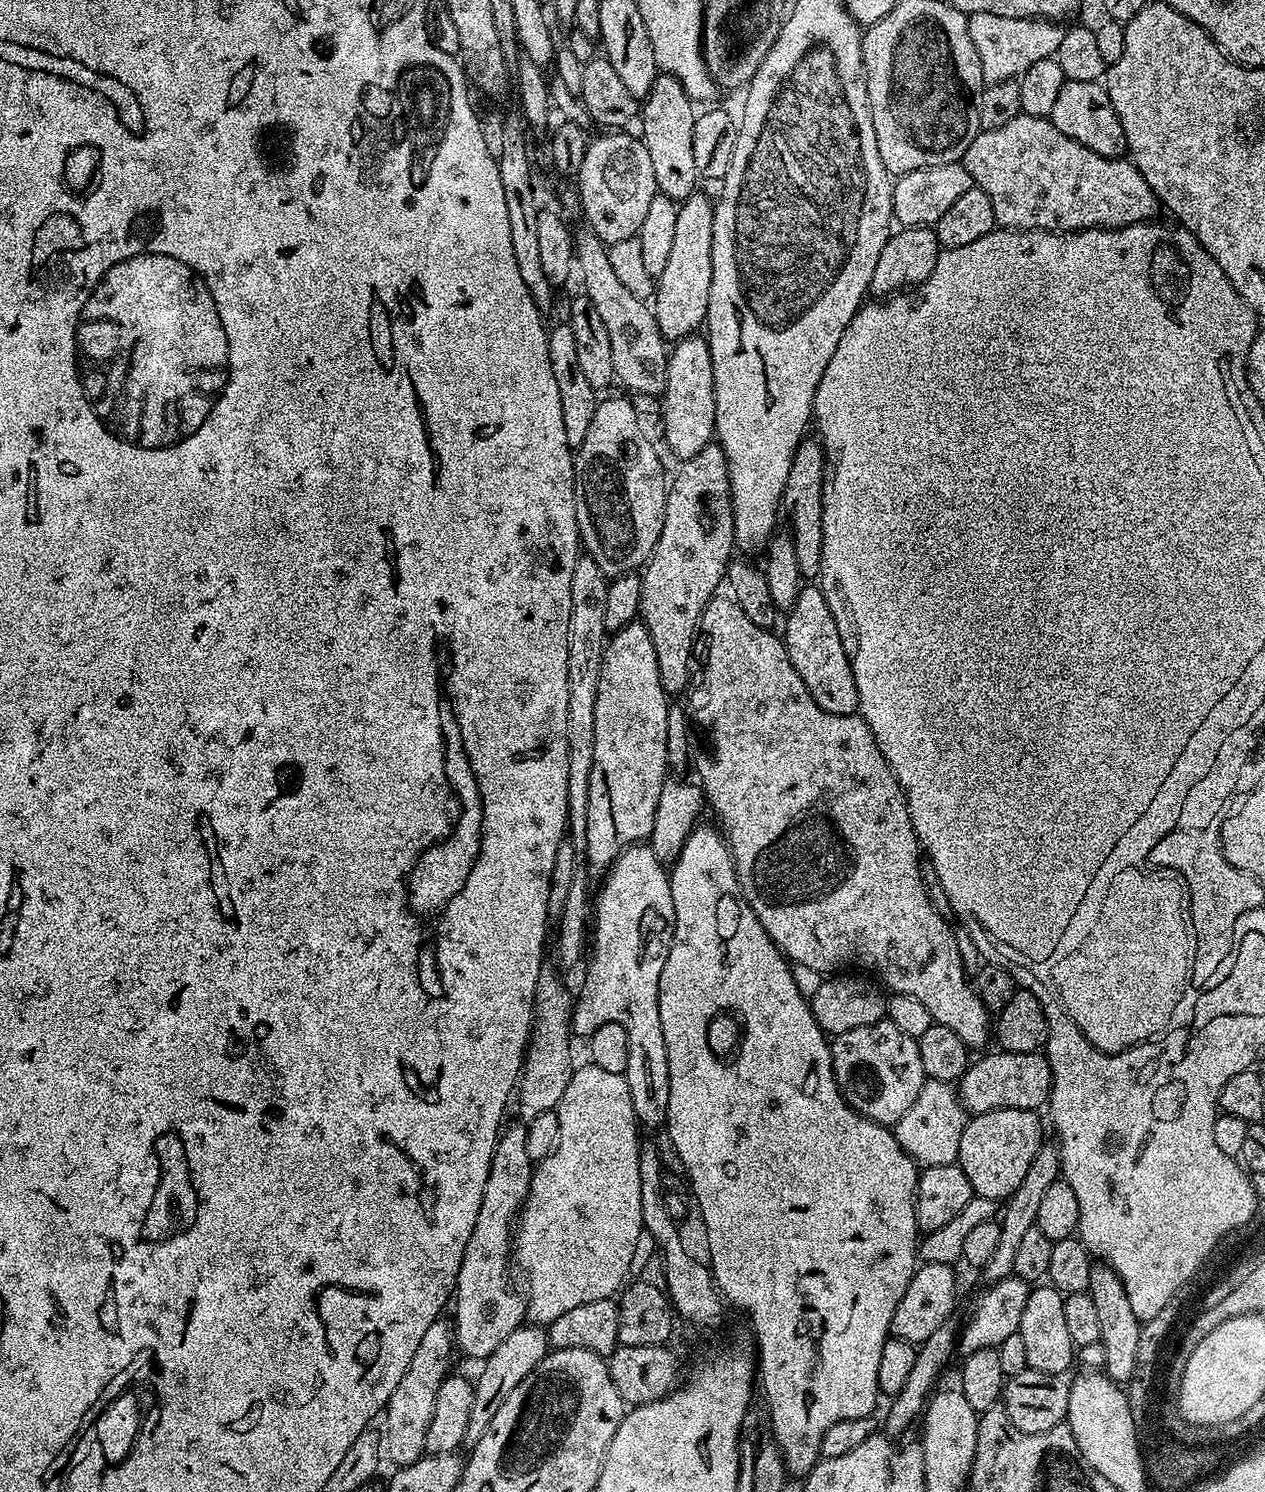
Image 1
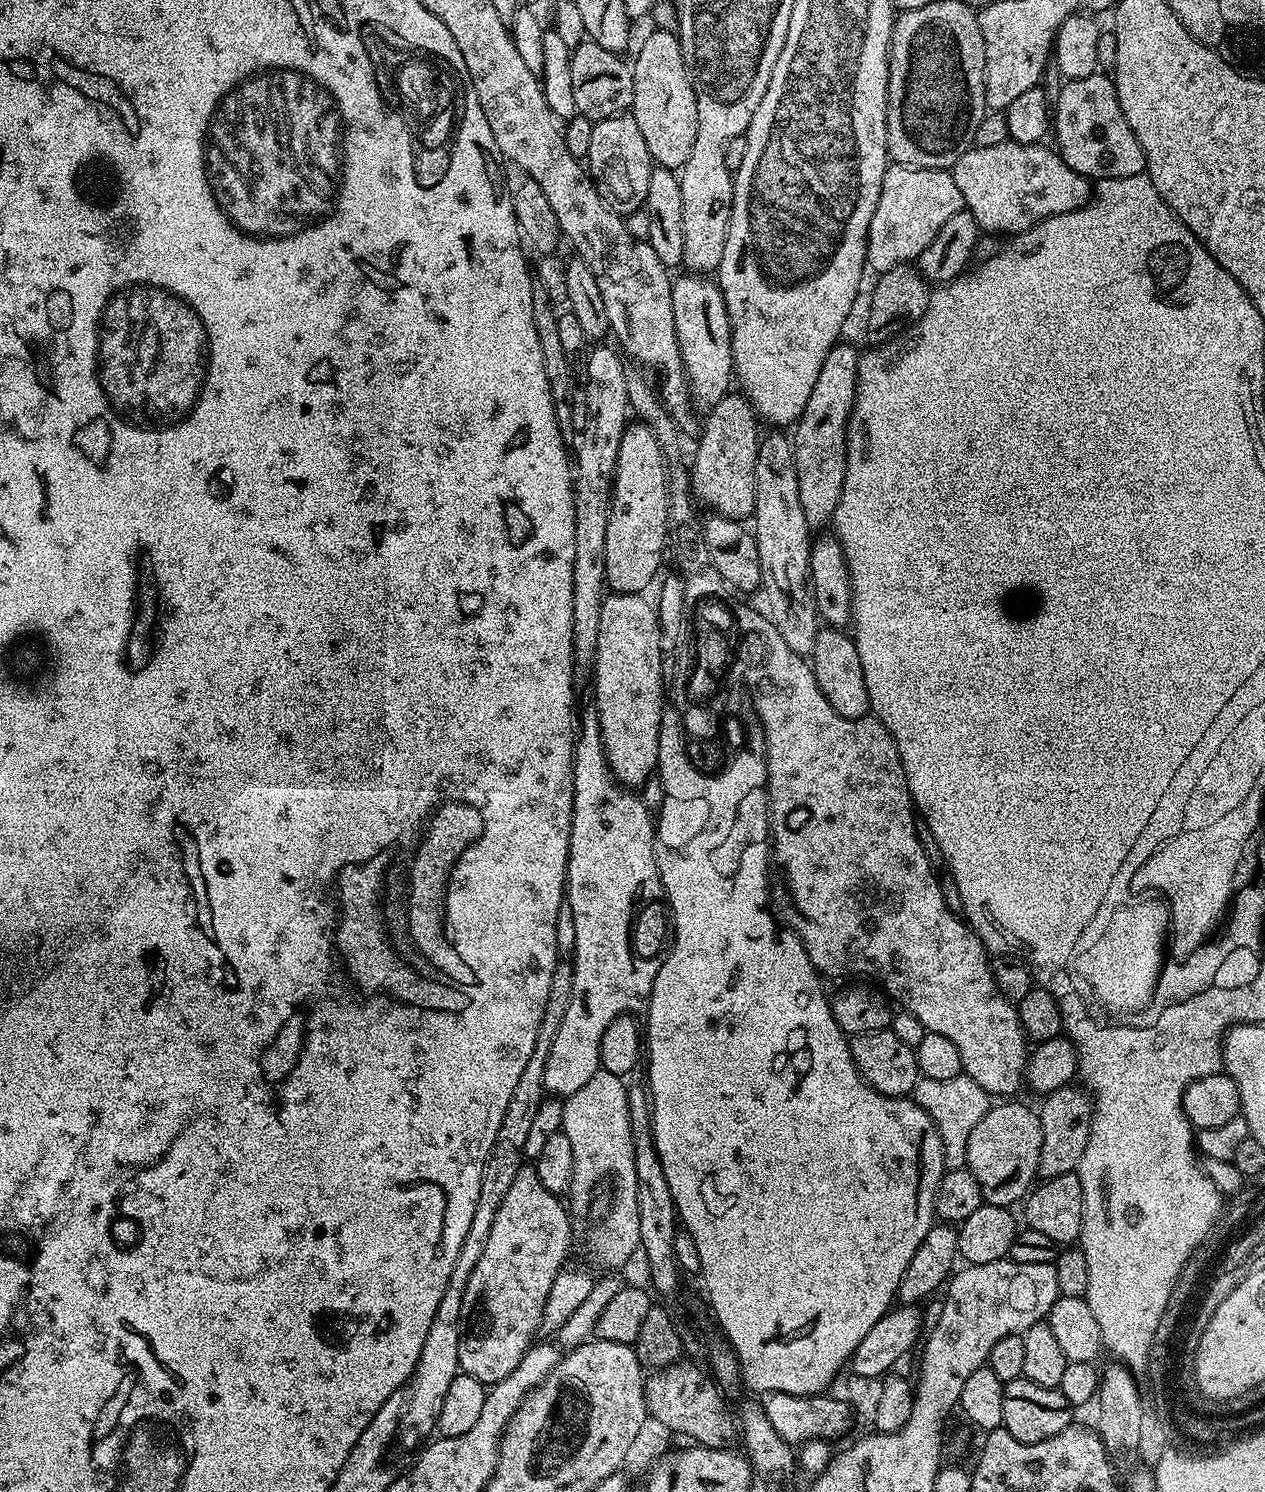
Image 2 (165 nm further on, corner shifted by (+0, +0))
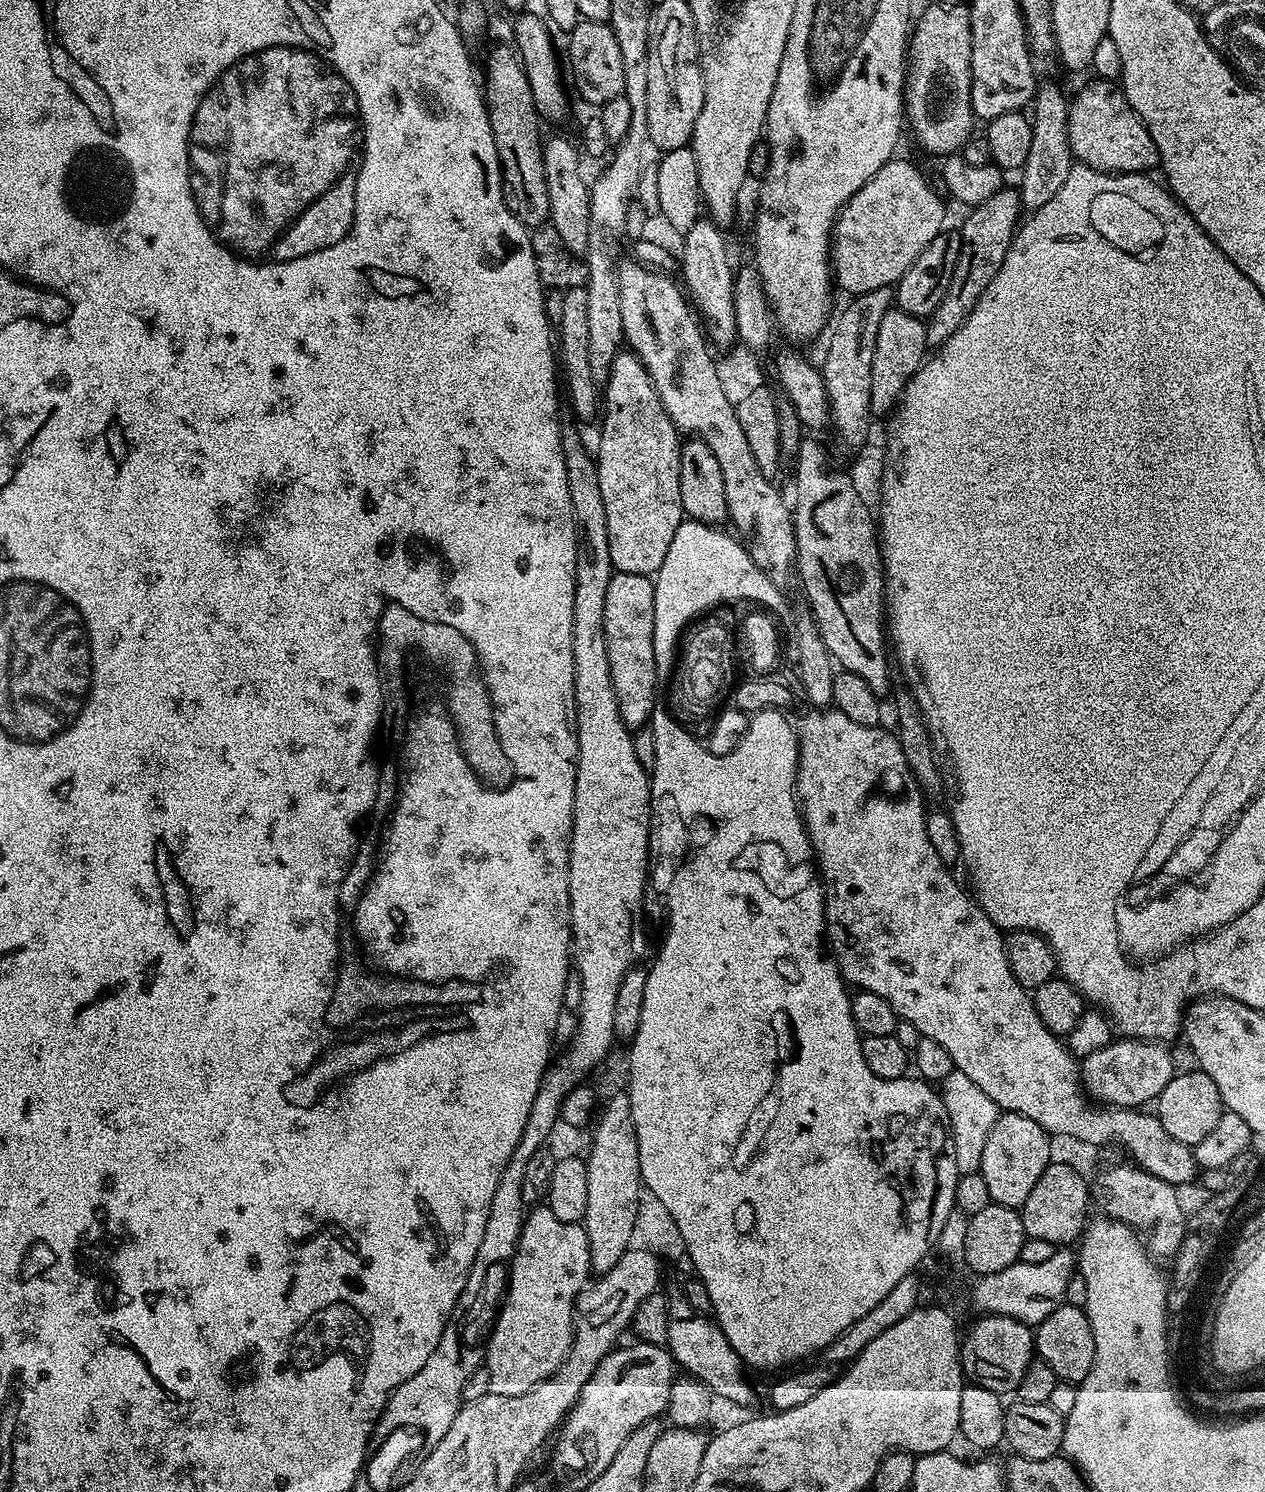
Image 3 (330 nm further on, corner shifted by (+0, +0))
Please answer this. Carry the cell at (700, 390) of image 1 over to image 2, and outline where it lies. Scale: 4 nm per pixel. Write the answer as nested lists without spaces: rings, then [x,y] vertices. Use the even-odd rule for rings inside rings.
[[[683,274],[676,276],[672,282],[672,305],[674,306],[674,330],[678,330],[678,350],[682,350],[682,362],[688,375],[688,391],[692,394],[692,406],[697,413],[707,414],[718,402],[722,402],[724,396],[729,395],[731,384],[734,384],[734,365],[732,363],[732,331],[730,330],[730,318],[726,314],[726,302],[722,298],[722,290],[719,283],[708,274]]]

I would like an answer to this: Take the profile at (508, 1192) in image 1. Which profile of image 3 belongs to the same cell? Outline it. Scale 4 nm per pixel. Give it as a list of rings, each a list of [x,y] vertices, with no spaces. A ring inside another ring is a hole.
[[[536,1206],[524,1217],[524,1225],[518,1238],[516,1252],[512,1255],[510,1269],[512,1273],[508,1276],[508,1297],[504,1300],[504,1305],[500,1308],[500,1317],[496,1320],[496,1325],[492,1328],[492,1337],[488,1340],[488,1356],[486,1352],[486,1367],[490,1374],[489,1393],[493,1396],[521,1396],[529,1392],[534,1386],[538,1386],[548,1376],[552,1376],[558,1369],[560,1363],[568,1357],[568,1351],[572,1345],[572,1329],[574,1327],[574,1313],[576,1311],[576,1299],[578,1294],[589,1283],[592,1263],[590,1262],[590,1246],[586,1238],[586,1230],[583,1223],[571,1224],[570,1222],[558,1222],[554,1214],[547,1206]]]

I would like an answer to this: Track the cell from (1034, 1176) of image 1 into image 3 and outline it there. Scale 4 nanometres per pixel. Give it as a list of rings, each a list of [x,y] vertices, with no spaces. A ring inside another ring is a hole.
[[[1113,1039],[1079,1061],[1080,1083],[1093,1101],[1104,1106],[1139,1109],[1151,1105],[1178,1071],[1168,1048],[1171,1047],[1167,1043],[1155,1040]]]

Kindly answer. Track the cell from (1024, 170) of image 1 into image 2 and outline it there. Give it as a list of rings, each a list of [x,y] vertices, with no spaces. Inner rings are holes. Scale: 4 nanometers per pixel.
[[[1013,140],[1002,142],[998,146],[986,146],[985,148],[971,147],[958,162],[952,165],[950,171],[954,183],[964,199],[966,211],[974,214],[981,230],[988,234],[1015,234],[1025,232],[1027,228],[1033,228],[1038,222],[1042,222],[1051,216],[1066,214],[1089,203],[1094,188],[1088,177],[1070,170],[1066,162],[1060,157],[1059,151],[1047,143],[1019,144]]]

